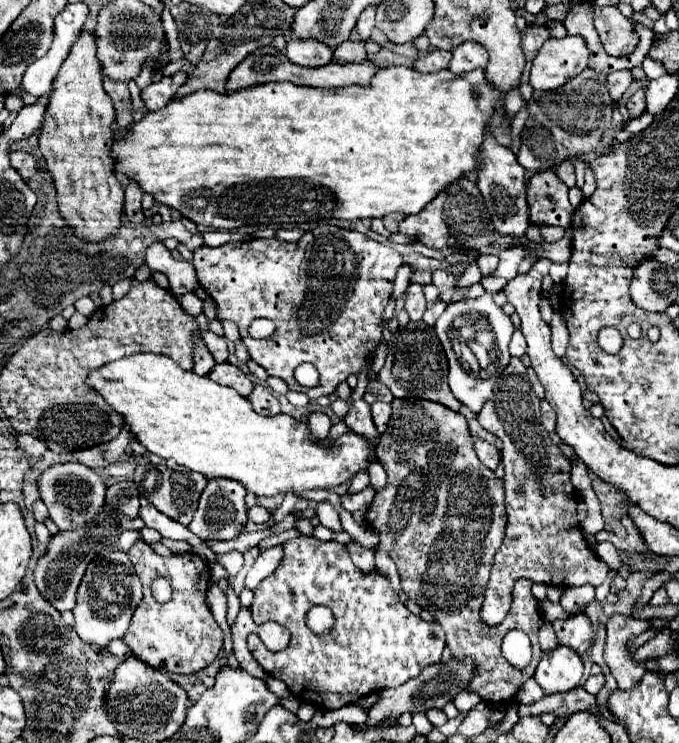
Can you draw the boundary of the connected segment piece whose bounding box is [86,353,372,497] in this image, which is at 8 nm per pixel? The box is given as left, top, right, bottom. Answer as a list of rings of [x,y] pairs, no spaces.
[[[140,353],[122,357],[100,369],[94,369],[86,377],[86,385],[98,395],[102,395],[104,401],[116,413],[120,413],[124,425],[130,429],[130,433],[134,433],[136,441],[140,441],[140,445],[144,445],[150,453],[162,459],[172,459],[174,463],[188,467],[190,471],[202,473],[208,479],[226,477],[240,481],[246,491],[252,491],[258,497],[272,497],[276,493],[288,491],[298,493],[316,487],[330,489],[346,483],[358,471],[366,471],[372,459],[368,457],[370,443],[364,441],[364,437],[356,437],[352,431],[348,431],[336,443],[314,441],[308,433],[306,423],[282,413],[276,417],[260,417],[252,409],[250,401],[240,397],[234,389],[216,385],[212,383],[212,379],[200,377],[194,371],[184,371],[180,365],[176,365],[164,355]]]

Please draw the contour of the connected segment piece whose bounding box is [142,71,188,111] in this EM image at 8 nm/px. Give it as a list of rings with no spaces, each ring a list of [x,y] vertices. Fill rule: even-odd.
[[[178,71],[172,77],[162,77],[158,83],[152,83],[150,87],[146,87],[142,91],[144,105],[150,111],[166,107],[172,101],[172,97],[176,95],[178,87],[182,87],[186,83],[186,79],[188,79],[188,73],[186,71]]]

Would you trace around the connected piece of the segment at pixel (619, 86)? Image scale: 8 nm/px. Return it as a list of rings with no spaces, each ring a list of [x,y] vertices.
[[[628,69],[614,71],[614,73],[610,73],[606,77],[606,87],[608,87],[608,93],[610,93],[612,103],[618,103],[620,101],[620,97],[630,87],[630,83],[632,83],[632,73]]]

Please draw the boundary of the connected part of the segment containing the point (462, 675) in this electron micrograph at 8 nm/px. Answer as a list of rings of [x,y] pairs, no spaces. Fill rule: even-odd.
[[[445,647],[442,654],[442,661],[424,669],[418,677],[406,681],[404,685],[396,687],[396,689],[384,689],[380,691],[380,701],[368,709],[370,717],[368,717],[368,723],[366,727],[376,727],[380,721],[388,721],[390,725],[396,723],[396,719],[402,715],[402,713],[418,713],[418,711],[428,711],[428,709],[442,709],[448,701],[452,701],[460,691],[468,689],[468,683],[472,681],[474,673],[476,673],[476,663],[474,659],[466,657],[466,659],[456,659],[451,657],[451,651],[448,647]]]

